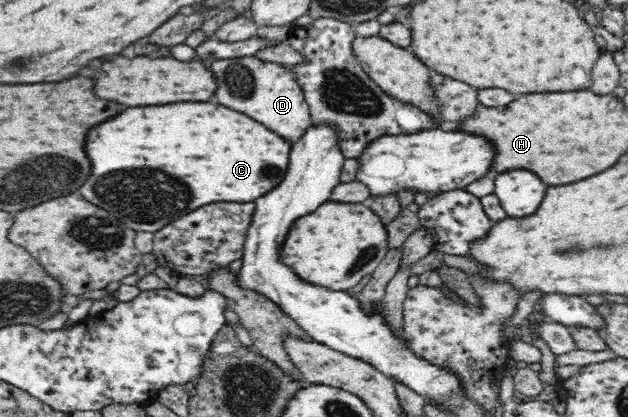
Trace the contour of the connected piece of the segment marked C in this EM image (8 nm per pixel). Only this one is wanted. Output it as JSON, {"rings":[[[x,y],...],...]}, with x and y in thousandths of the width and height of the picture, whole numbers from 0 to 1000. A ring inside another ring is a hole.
{"rings":[[[290,242],[274,252],[204,257],[175,290],[150,300],[137,324],[137,381],[143,381],[143,424],[124,453],[137,482],[185,520],[205,549],[248,561],[274,530],[331,487],[379,482],[379,458],[404,482],[436,453],[459,396],[465,348],[408,295],[404,285],[341,247]],[[239,434],[239,472],[223,472]]]}

